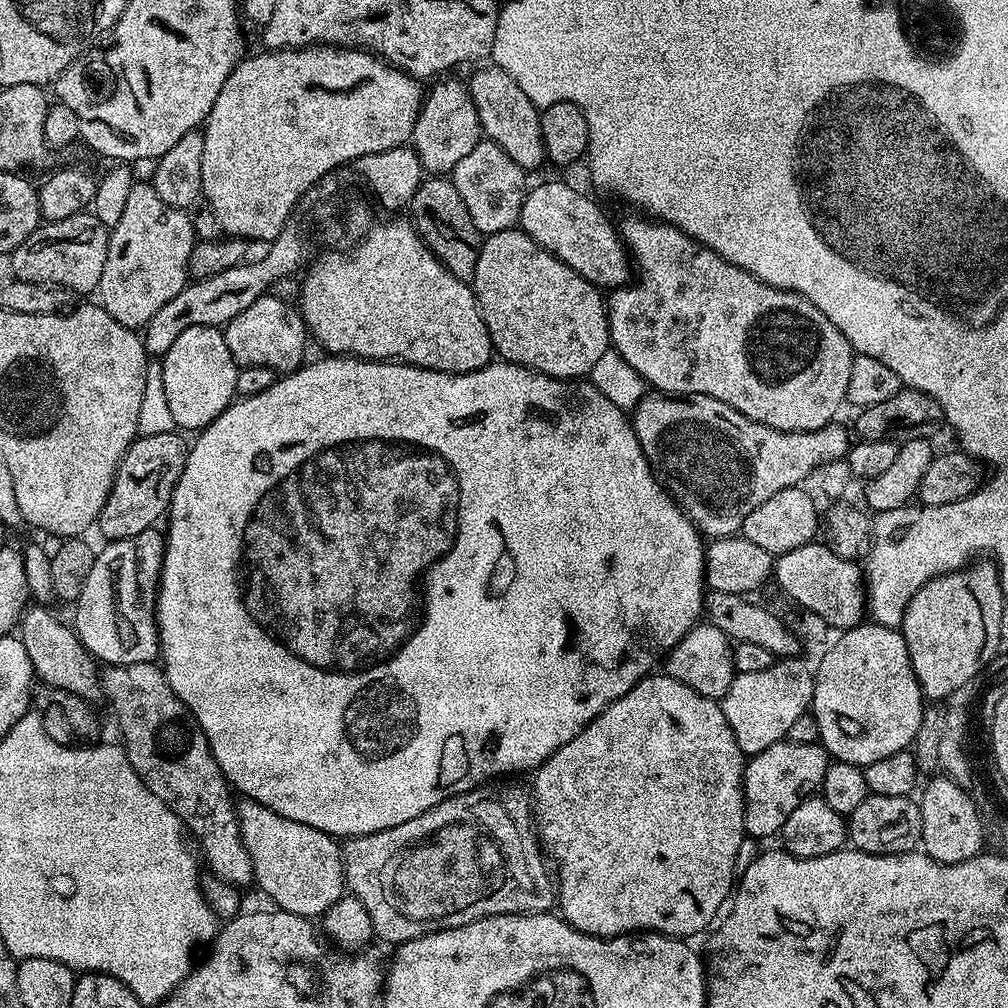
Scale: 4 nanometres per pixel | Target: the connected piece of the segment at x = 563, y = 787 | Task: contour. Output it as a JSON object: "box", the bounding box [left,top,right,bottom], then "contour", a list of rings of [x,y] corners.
{"box":[534,674,746,938],"contour":[[[649,674],[643,680],[639,680],[626,694],[622,694],[622,698],[618,698],[606,710],[602,710],[602,714],[598,714],[598,718],[594,718],[586,725],[585,728],[574,738],[570,738],[570,742],[566,742],[566,746],[562,746],[559,750],[549,758],[547,762],[535,769],[536,776],[536,796],[534,792],[534,823],[536,825],[536,834],[540,841],[540,847],[546,853],[547,859],[554,862],[560,867],[560,876],[558,872],[558,912],[574,930],[578,930],[587,936],[602,936],[611,938],[613,936],[627,936],[629,934],[647,934],[650,932],[659,932],[661,936],[674,936],[677,938],[693,938],[708,923],[711,925],[713,921],[721,915],[722,909],[725,907],[726,901],[733,895],[734,881],[737,879],[736,859],[738,858],[738,846],[742,846],[742,840],[745,838],[744,831],[744,765],[746,763],[745,753],[741,752],[738,742],[734,738],[734,734],[730,730],[730,726],[726,722],[726,714],[723,707],[717,701],[706,698],[702,694],[698,694],[694,690],[690,690],[690,686],[686,686],[682,682],[678,682],[667,674]]]}

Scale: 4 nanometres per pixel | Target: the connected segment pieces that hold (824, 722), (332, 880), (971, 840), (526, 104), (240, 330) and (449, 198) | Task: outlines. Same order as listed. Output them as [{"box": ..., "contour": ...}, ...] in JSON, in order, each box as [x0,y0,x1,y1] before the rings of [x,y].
[{"box":[810,622,926,766],"contour":[[[861,622],[854,628],[841,631],[834,650],[815,665],[810,711],[818,722],[819,743],[823,744],[829,757],[836,760],[863,766],[911,749],[925,707],[926,697],[914,674],[903,631],[875,622]]]},{"box":[236,798,345,918],"contour":[[[247,798],[236,804],[236,817],[242,840],[252,859],[255,887],[260,887],[276,903],[273,905],[279,911],[320,918],[345,895],[344,853],[337,837],[328,836],[322,830],[314,830],[314,826],[306,826],[302,822],[290,822],[290,818],[282,818],[282,814],[274,814],[274,810]]]},{"box":[918,774,985,864],"contour":[[[940,774],[924,788],[924,797],[918,803],[922,814],[922,834],[920,844],[925,856],[934,858],[943,864],[966,862],[985,851],[984,824],[980,821],[980,812],[976,800],[967,791],[965,785],[949,780]]]},{"box":[467,68,545,170],"contour":[[[484,68],[476,72],[472,80],[467,81],[468,91],[472,94],[472,101],[478,110],[480,131],[487,139],[502,146],[514,162],[525,170],[536,168],[545,163],[544,143],[542,142],[542,126],[540,125],[541,109],[518,87],[518,79],[500,68]]]},{"box":[223,294,310,374],"contour":[[[265,294],[257,298],[253,304],[246,306],[238,318],[223,325],[226,346],[230,346],[230,354],[240,368],[250,366],[266,366],[278,374],[296,371],[305,363],[304,351],[310,345],[310,333],[304,327],[304,317],[293,305]]]},{"box":[410,179,482,282],"contour":[[[451,179],[421,180],[418,190],[412,195],[411,208],[410,223],[426,247],[448,267],[450,274],[465,282],[472,281],[478,266],[482,233],[474,226],[474,218],[470,218],[470,210],[466,210],[466,202],[462,202],[462,194],[458,194]]]}]

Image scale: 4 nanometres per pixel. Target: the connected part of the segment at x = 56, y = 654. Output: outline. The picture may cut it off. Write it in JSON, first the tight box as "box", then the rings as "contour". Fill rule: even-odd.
{"box":[18,606,102,702],"contour":[[[48,606],[29,607],[24,615],[21,616],[18,625],[18,635],[22,646],[26,646],[26,654],[32,663],[32,671],[35,679],[40,684],[48,684],[52,688],[66,690],[70,694],[80,696],[86,701],[96,702],[96,699],[101,699],[102,696],[102,682],[98,668],[96,672],[97,663],[94,661],[94,657],[84,649],[84,644],[76,637],[75,631],[69,625],[67,628],[52,611],[53,609]]]}

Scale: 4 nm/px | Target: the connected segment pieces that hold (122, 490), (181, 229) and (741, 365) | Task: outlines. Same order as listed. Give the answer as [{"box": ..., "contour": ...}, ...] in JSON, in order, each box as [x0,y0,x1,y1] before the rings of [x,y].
[{"box":[98,431,188,541],"contour":[[[179,431],[166,434],[150,434],[149,436],[137,435],[132,445],[126,450],[126,454],[120,459],[120,465],[116,471],[116,477],[112,483],[110,494],[100,511],[98,529],[105,537],[105,541],[125,540],[134,538],[134,534],[142,534],[142,530],[156,528],[161,523],[162,517],[167,513],[168,504],[174,494],[174,486],[178,486],[178,478],[184,469],[184,463],[188,457],[188,448]]]},{"box":[98,182,198,330],"contour":[[[136,182],[130,190],[127,199],[125,213],[121,221],[110,232],[110,243],[106,250],[106,266],[102,266],[102,278],[98,289],[99,307],[114,318],[114,322],[122,322],[122,326],[133,330],[143,329],[144,325],[189,283],[188,263],[194,246],[198,243],[198,237],[194,227],[193,217],[187,211],[166,206],[162,198],[152,189],[151,183]]]},{"box":[606,214,854,432],"contour":[[[644,214],[632,215],[636,216],[628,216],[624,221],[619,221],[618,231],[621,240],[624,241],[624,247],[628,249],[634,261],[635,271],[636,268],[640,271],[640,281],[637,284],[632,282],[625,287],[615,289],[607,297],[606,303],[611,347],[634,368],[644,380],[645,385],[660,394],[718,398],[718,402],[726,402],[726,406],[746,414],[746,418],[783,432],[813,432],[833,423],[837,419],[836,411],[845,406],[848,399],[854,359],[850,342],[844,337],[842,330],[838,330],[838,326],[834,326],[834,322],[830,322],[830,318],[826,318],[826,314],[822,314],[822,310],[818,310],[818,306],[814,306],[814,302],[810,302],[805,296],[788,292],[785,288],[775,288],[754,278],[754,274],[726,262],[726,258],[714,254],[714,250],[710,250],[705,244],[698,243],[672,224],[663,223],[659,219],[649,218]]]}]

